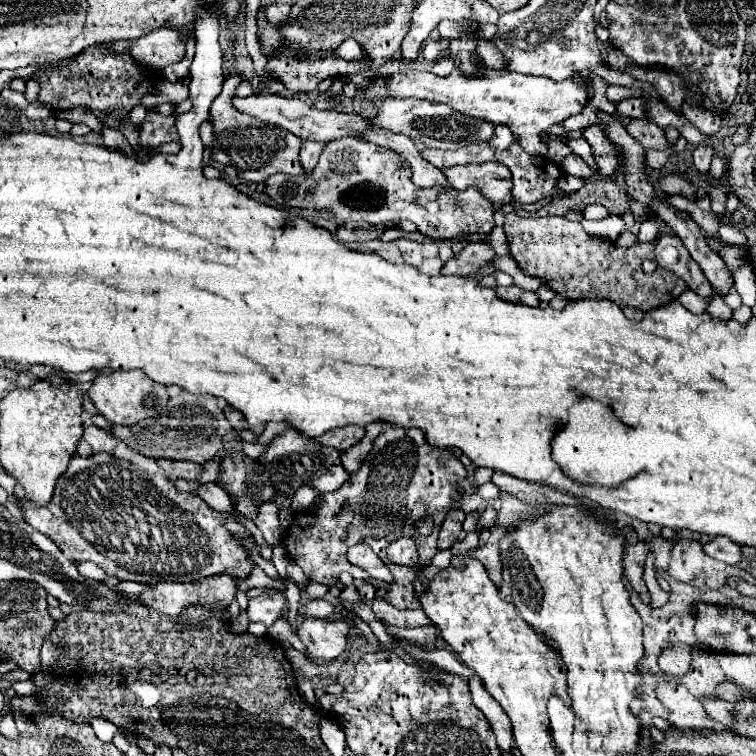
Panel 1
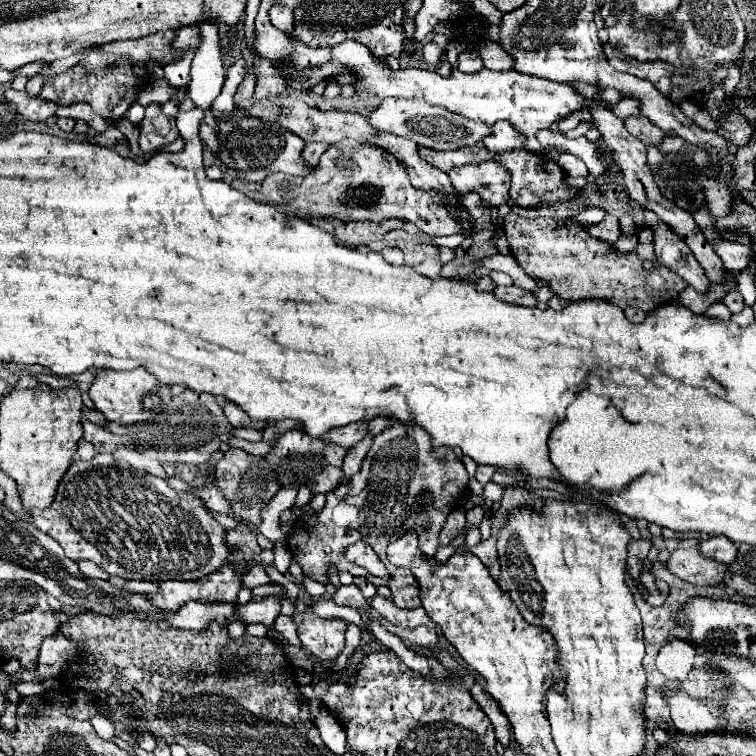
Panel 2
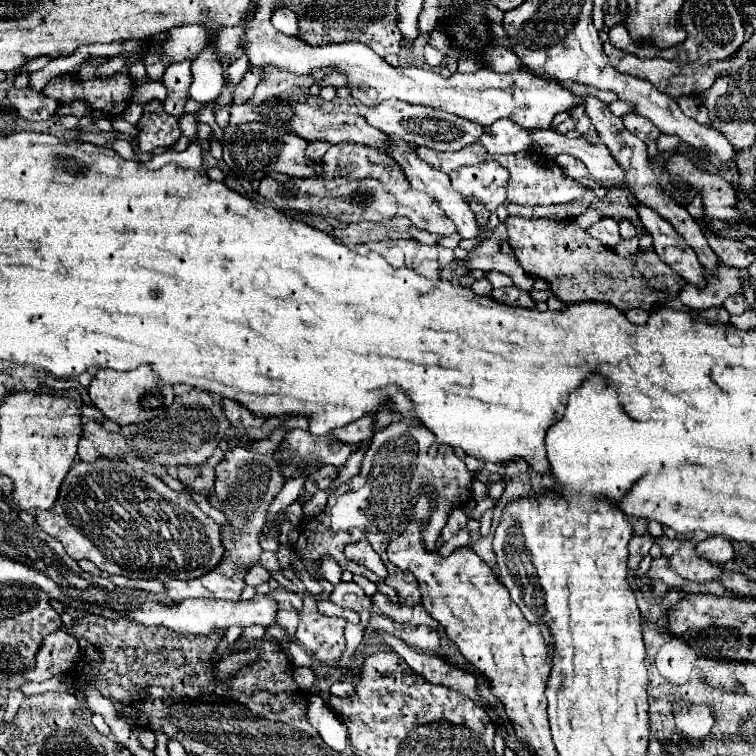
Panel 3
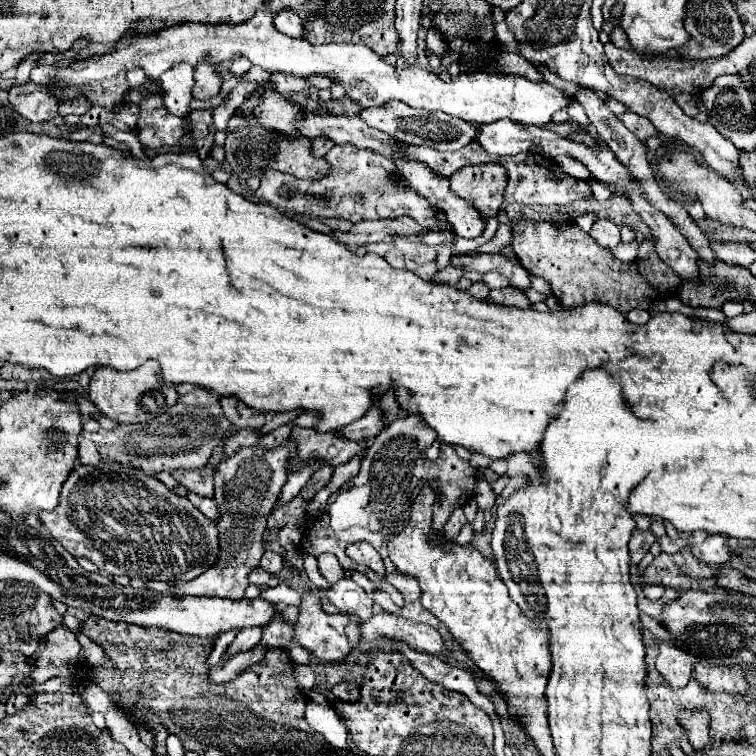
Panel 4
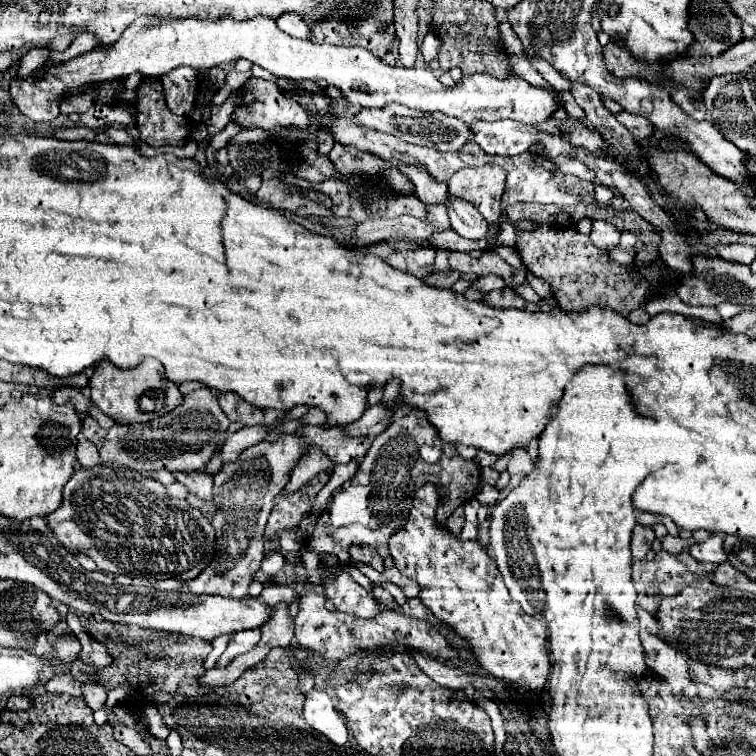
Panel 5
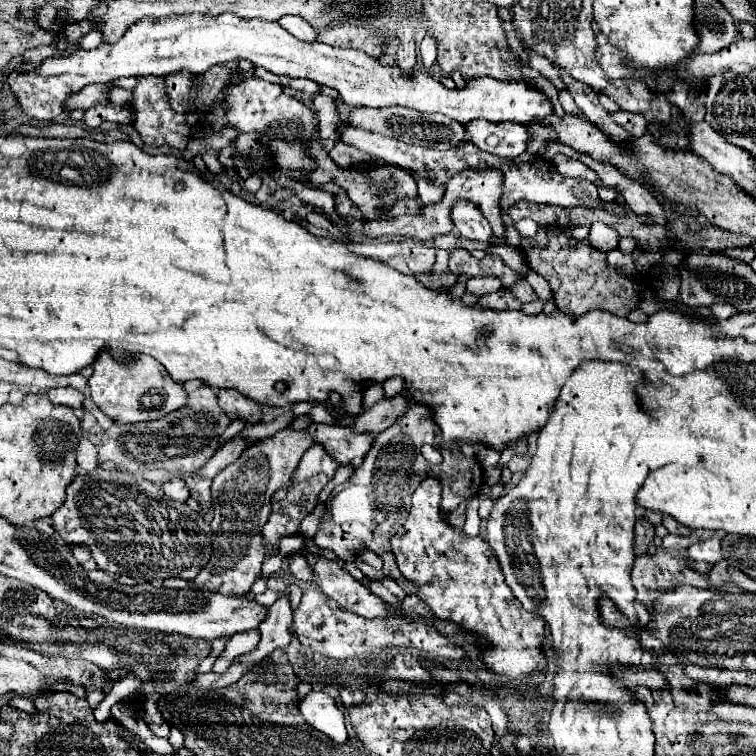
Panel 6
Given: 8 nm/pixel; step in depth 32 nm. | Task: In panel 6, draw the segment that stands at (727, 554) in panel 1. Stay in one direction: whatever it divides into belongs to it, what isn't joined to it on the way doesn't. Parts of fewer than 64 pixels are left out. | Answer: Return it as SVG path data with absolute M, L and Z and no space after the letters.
M712 536L710 540L704 542L696 542L686 550L688 558L692 558L694 562L706 562L706 564L716 564L722 560L722 552L720 552L720 536Z

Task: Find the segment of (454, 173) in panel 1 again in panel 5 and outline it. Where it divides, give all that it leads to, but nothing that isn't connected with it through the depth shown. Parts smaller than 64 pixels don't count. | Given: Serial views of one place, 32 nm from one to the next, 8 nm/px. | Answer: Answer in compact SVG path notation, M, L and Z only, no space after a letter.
M480 166L480 168L464 168L456 172L448 180L448 196L464 198L472 202L480 214L500 232L500 198L504 192L504 170L500 166Z

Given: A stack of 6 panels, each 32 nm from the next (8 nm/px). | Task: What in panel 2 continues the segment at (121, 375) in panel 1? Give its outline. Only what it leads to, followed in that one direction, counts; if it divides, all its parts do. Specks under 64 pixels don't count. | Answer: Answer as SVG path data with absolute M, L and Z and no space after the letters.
M136 368L130 372L98 370L88 394L90 394L94 406L106 416L106 420L112 420L118 424L136 424L142 420L150 420L156 414L164 412L164 408L172 400L170 388L162 386L156 380L156 376L152 376L146 368Z

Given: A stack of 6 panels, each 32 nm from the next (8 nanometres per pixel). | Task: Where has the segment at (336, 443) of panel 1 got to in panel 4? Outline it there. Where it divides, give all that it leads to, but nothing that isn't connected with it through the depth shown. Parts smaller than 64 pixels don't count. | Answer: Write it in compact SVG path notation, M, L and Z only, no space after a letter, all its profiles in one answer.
M374 406L374 408L370 408L360 420L356 420L356 422L340 428L338 432L340 432L342 436L350 438L350 440L362 440L362 438L372 440L384 426L386 426L384 412L382 412L378 406Z

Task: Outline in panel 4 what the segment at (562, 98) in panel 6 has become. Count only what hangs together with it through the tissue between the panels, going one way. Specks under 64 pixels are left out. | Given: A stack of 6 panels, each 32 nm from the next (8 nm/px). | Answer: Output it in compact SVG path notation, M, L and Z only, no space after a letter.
M574 99L567 107L567 113L570 117L570 120L576 122L578 128L588 131L590 128L590 122L588 117L580 104L578 104Z

